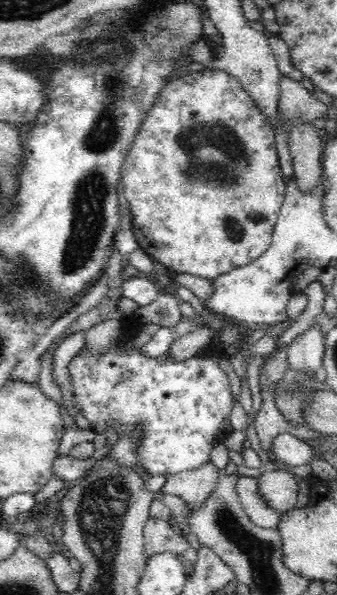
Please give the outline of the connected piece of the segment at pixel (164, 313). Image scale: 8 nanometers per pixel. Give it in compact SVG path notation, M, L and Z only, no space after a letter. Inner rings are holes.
M170 293L159 294L159 296L146 307L138 306L133 315L139 319L143 325L156 323L163 327L175 326L182 317L180 312L180 301Z

